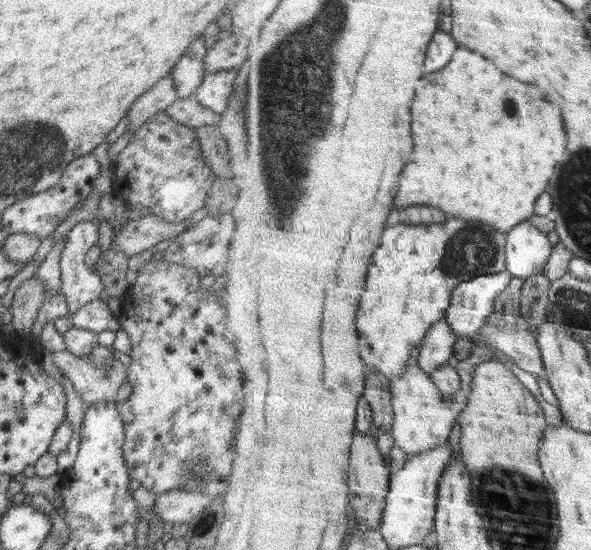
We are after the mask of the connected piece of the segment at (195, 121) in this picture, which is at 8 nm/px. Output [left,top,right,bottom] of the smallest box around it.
[164,96,220,129]

